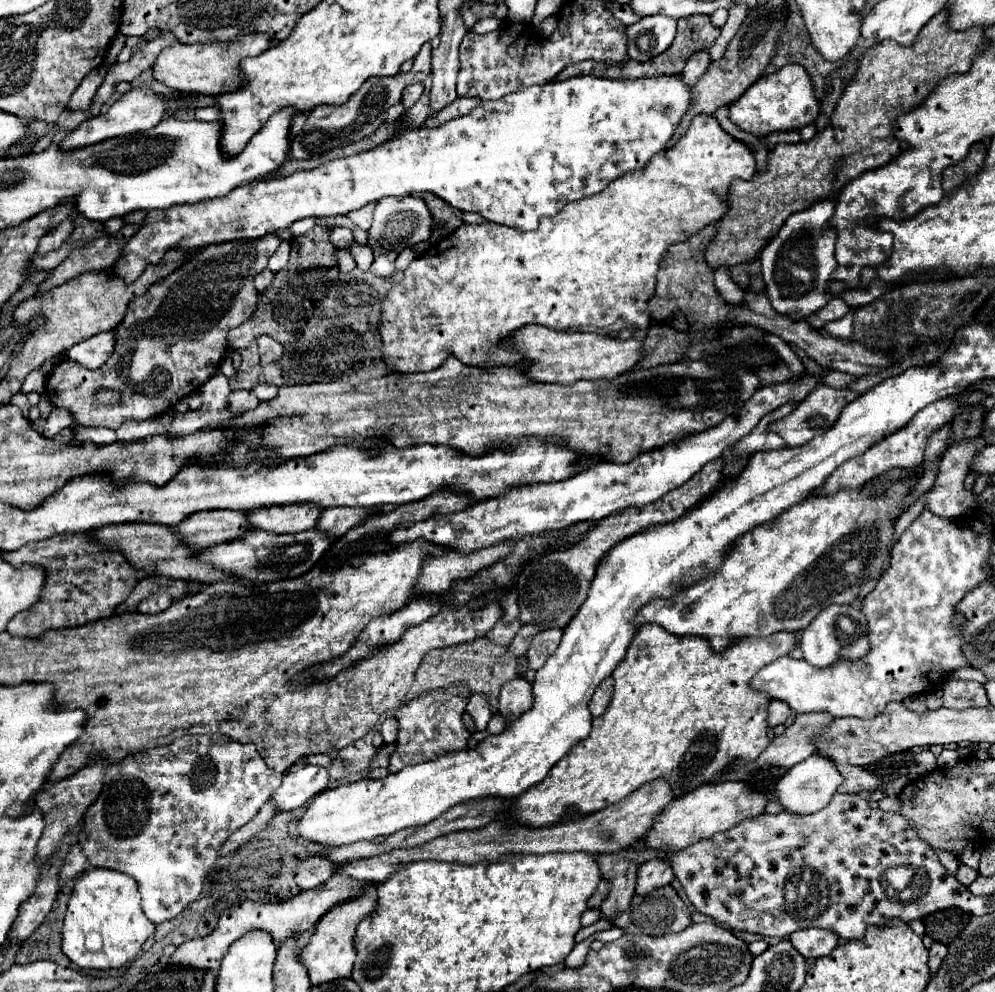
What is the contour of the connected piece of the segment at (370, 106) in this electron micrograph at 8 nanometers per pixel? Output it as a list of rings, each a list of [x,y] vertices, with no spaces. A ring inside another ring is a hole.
[[[426,42],[414,58],[414,68],[408,74],[400,72],[400,76],[392,76],[392,78],[384,76],[384,78],[366,80],[362,84],[362,88],[356,94],[352,94],[352,100],[348,100],[346,104],[314,108],[308,114],[304,128],[300,130],[300,134],[292,142],[292,158],[302,160],[302,158],[320,156],[320,154],[324,154],[324,152],[328,152],[332,148],[346,146],[346,144],[358,142],[358,140],[374,134],[380,128],[380,124],[386,120],[388,108],[400,100],[402,90],[406,88],[406,84],[426,80],[430,72],[432,72],[432,66],[430,66],[430,42]]]

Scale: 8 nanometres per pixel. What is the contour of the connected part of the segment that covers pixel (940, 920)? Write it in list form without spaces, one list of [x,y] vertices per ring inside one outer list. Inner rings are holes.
[[[948,908],[934,912],[932,916],[926,918],[926,930],[932,940],[940,940],[942,944],[950,944],[962,928],[968,924],[972,914],[960,910],[960,908]]]

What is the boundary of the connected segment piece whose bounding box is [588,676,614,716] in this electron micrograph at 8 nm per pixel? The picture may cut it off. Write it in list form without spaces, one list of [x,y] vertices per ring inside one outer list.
[[[608,676],[608,678],[600,684],[600,688],[596,688],[592,700],[588,702],[588,710],[592,712],[592,716],[600,716],[600,714],[608,708],[610,696],[612,696],[612,686],[614,686],[614,680],[612,680],[612,676]]]

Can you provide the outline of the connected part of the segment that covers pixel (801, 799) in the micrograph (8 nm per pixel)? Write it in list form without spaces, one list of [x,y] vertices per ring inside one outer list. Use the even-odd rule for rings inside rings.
[[[812,754],[810,758],[802,760],[794,768],[790,768],[786,772],[786,776],[776,784],[776,798],[780,800],[780,804],[784,806],[786,812],[812,814],[812,812],[822,810],[830,802],[832,794],[836,792],[836,788],[840,784],[842,784],[842,776],[836,770],[834,762],[830,762],[830,760],[826,760],[826,758],[818,756],[818,754]]]

